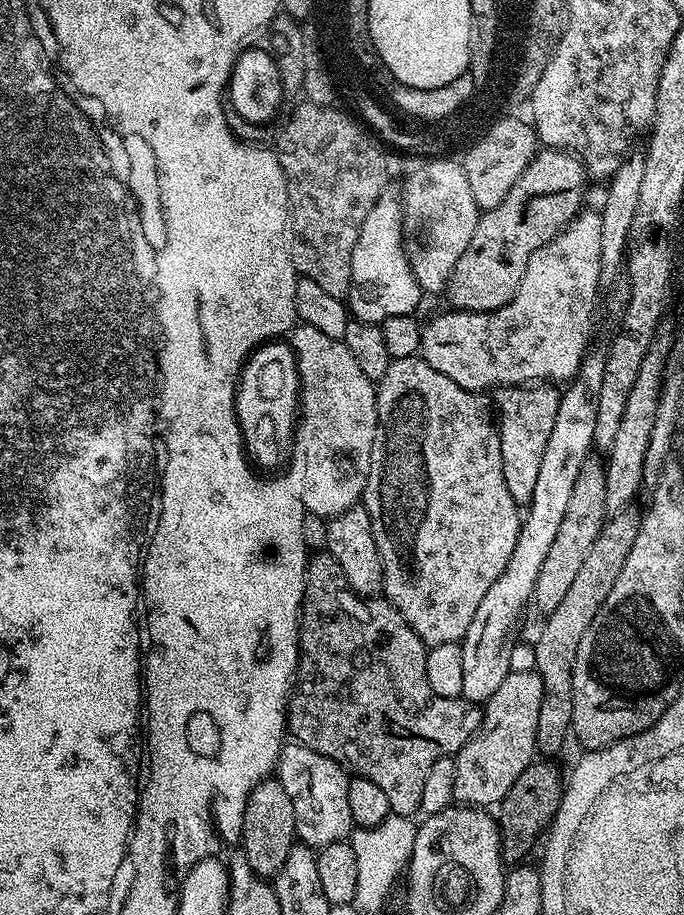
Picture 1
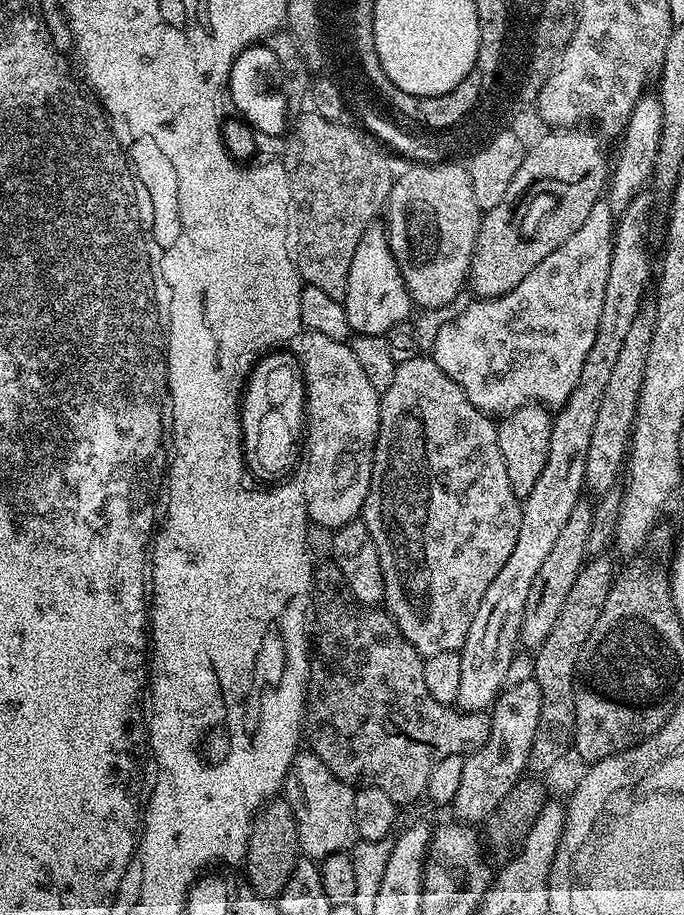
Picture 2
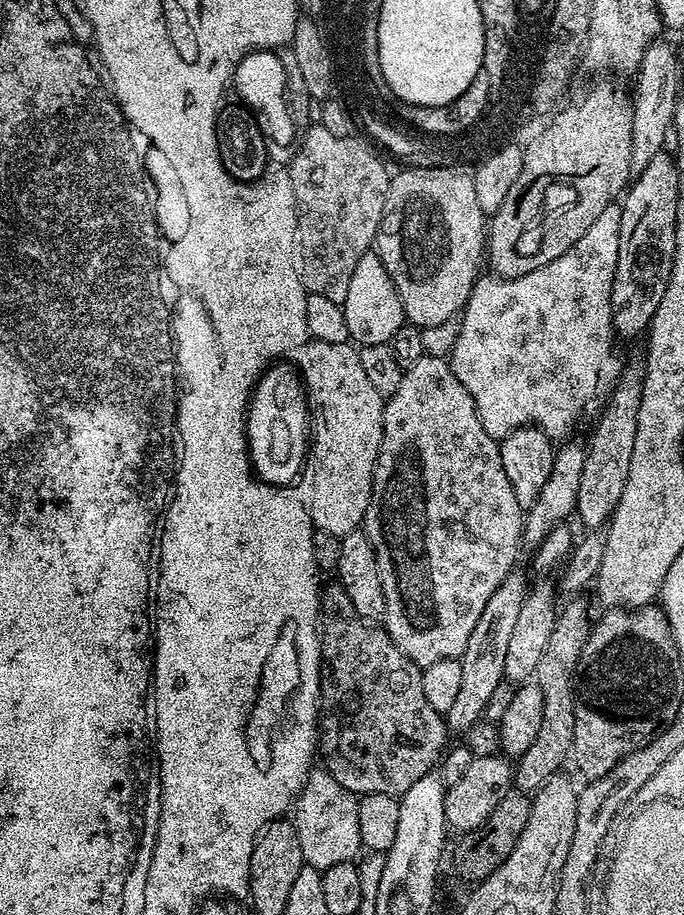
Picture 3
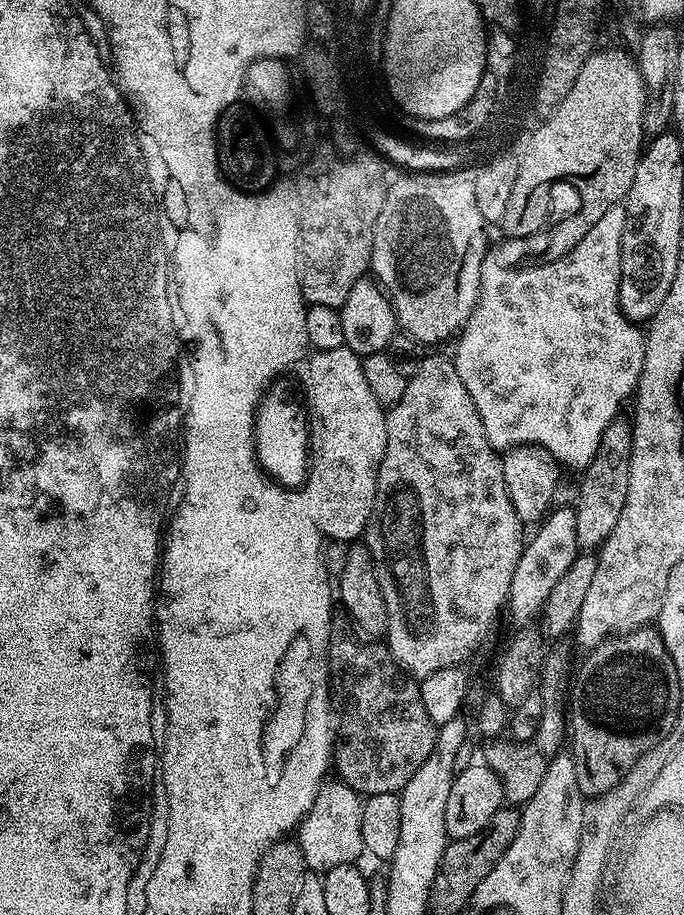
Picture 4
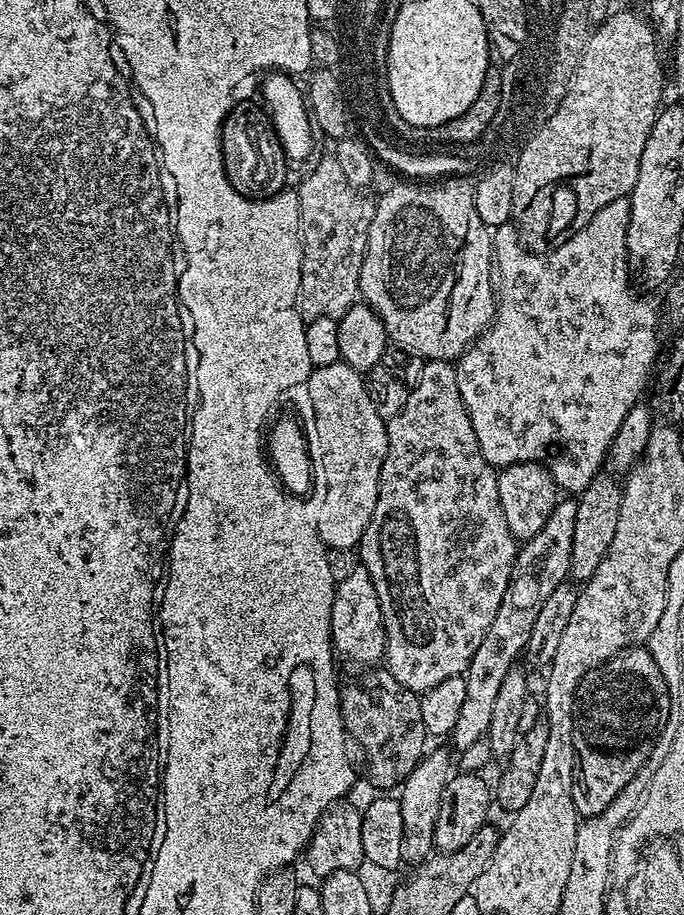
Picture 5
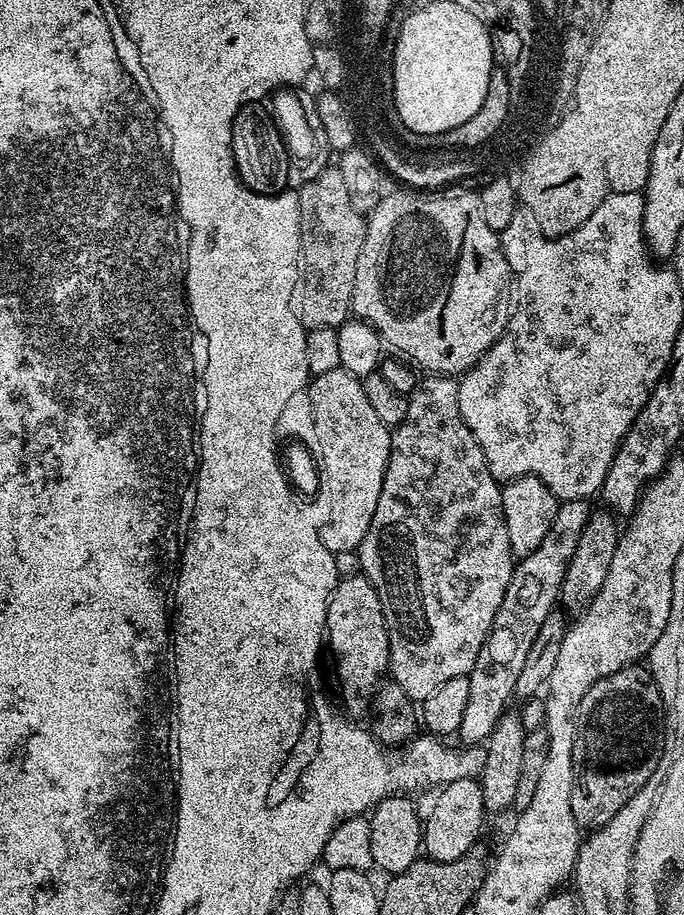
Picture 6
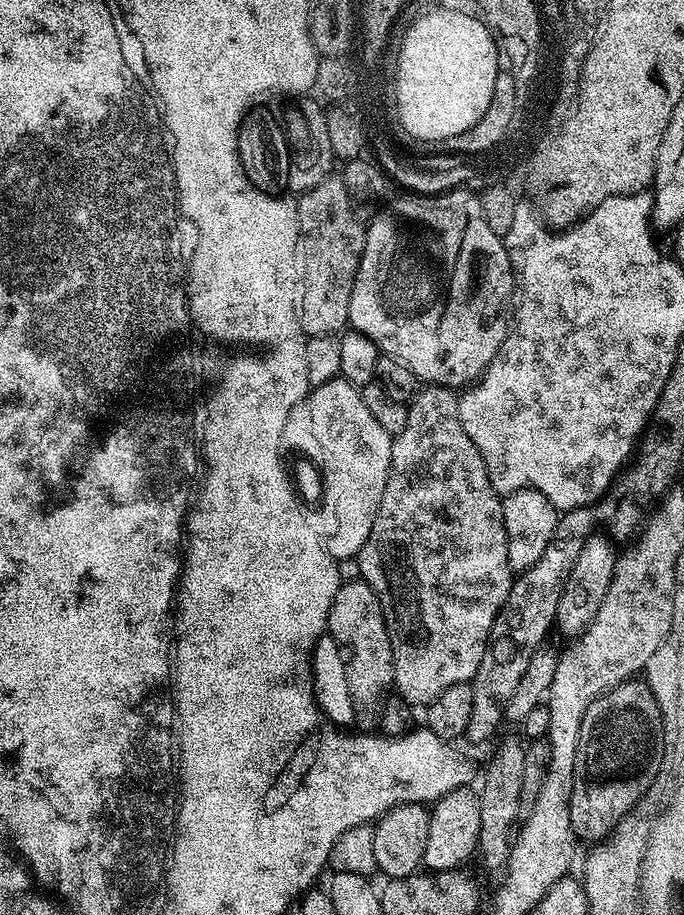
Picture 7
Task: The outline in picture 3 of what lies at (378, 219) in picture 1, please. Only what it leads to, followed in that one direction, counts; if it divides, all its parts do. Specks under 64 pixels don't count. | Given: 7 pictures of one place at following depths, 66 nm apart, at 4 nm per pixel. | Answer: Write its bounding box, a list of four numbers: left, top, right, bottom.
[342,250,406,346]

